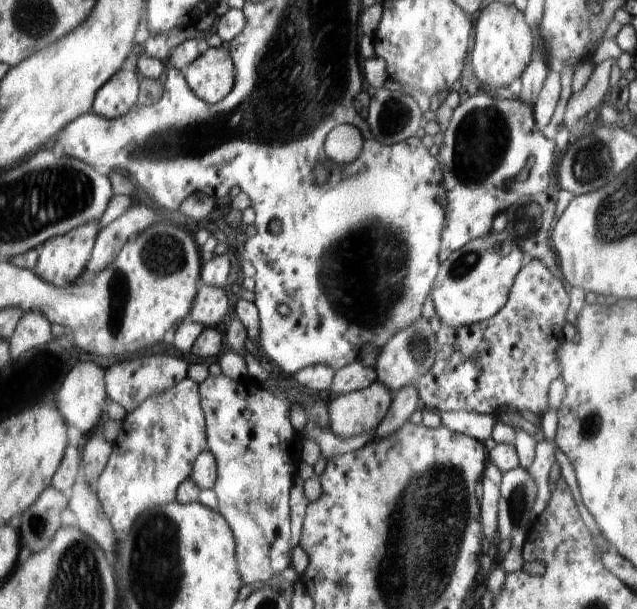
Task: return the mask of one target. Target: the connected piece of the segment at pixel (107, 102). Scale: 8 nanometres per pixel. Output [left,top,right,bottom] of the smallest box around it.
[93,71,138,118]

